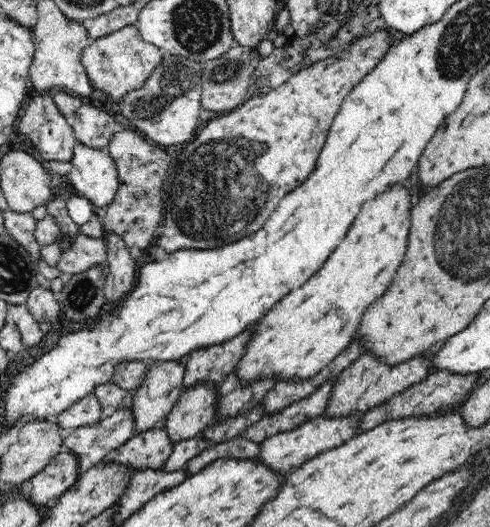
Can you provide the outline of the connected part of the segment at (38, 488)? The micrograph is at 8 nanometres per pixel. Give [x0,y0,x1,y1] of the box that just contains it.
[20,450,79,506]

